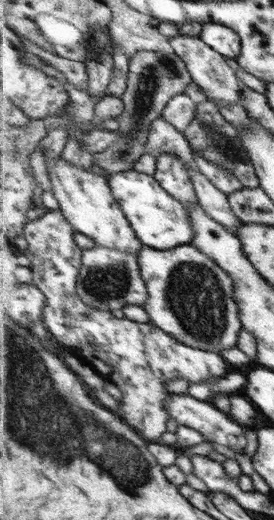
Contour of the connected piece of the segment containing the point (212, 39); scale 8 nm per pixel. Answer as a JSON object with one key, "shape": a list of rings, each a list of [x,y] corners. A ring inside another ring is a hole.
{"shape":[[[205,23],[200,36],[225,57],[238,59],[243,54],[241,34],[234,28],[229,28],[226,24]]]}

